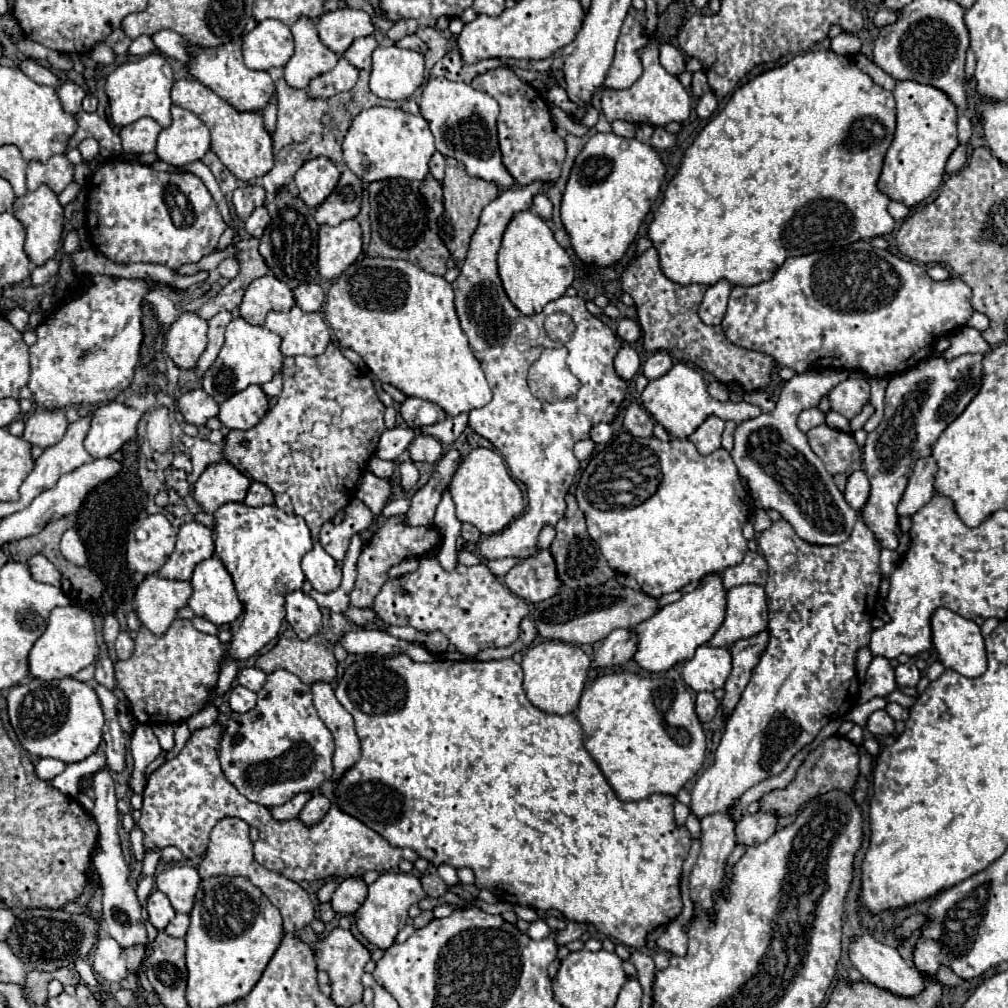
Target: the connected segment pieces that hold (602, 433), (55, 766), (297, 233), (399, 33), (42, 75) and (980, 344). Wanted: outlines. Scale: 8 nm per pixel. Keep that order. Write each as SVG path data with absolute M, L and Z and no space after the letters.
M596 424L590 432L590 438L596 442L596 444L606 444L610 438L612 438L612 428L608 424Z
M40 758L36 762L36 776L42 780L52 780L54 776L58 776L60 772L64 772L66 764L54 758Z
M280 186L276 194L268 198L266 208L272 218L260 238L260 254L266 260L266 266L292 290L298 288L298 284L314 282L318 274L318 224L312 210L288 186Z
M398 20L398 22L394 22L394 26L388 30L388 38L394 42L394 40L400 40L402 36L414 34L416 30L418 30L418 22L416 22L416 20Z
M22 60L20 62L20 70L30 78L34 80L36 84L44 84L44 86L52 86L52 88L58 88L58 78L52 74L52 70L40 66L36 60Z
M964 326L962 330L958 330L958 332L954 332L950 336L950 346L944 352L936 352L934 350L934 356L940 356L944 360L952 360L954 356L966 354L966 352L986 354L988 350L990 350L990 344L980 336L980 332L974 330L974 328Z

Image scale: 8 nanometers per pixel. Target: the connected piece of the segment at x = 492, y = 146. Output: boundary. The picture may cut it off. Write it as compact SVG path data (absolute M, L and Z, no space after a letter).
M432 78L426 88L422 90L422 98L420 98L420 114L426 118L432 134L434 134L434 142L436 142L436 150L444 156L456 158L460 160L470 176L494 182L502 188L508 188L512 184L516 184L516 180L510 176L510 172L506 170L506 166L502 164L502 154L498 148L498 136L496 136L496 120L498 120L498 102L488 96L486 92L474 90L472 86L464 84L464 82L452 82L446 78Z

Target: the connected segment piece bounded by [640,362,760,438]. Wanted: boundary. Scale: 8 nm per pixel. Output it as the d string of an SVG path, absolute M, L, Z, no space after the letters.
M678 362L664 376L648 382L648 386L644 388L640 400L642 400L644 410L658 424L662 424L674 438L688 438L710 414L716 414L722 420L734 420L736 424L744 422L744 420L750 420L750 418L756 418L760 414L760 408L752 406L748 402L732 402L732 400L720 402L710 398L702 374L696 368L692 368L692 366L684 364L684 362Z

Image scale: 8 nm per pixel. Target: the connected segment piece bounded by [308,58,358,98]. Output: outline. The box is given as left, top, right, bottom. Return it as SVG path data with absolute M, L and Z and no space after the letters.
M340 58L334 70L310 82L308 94L316 98L330 98L330 96L348 92L356 84L356 80L358 80L358 70L346 58Z

